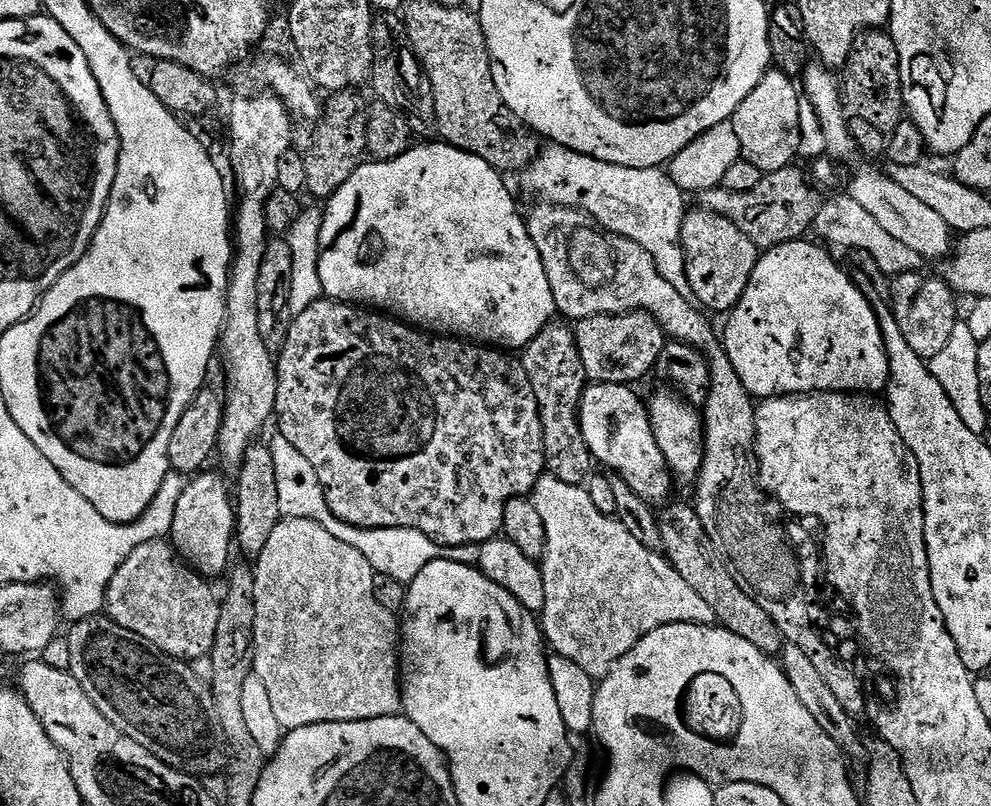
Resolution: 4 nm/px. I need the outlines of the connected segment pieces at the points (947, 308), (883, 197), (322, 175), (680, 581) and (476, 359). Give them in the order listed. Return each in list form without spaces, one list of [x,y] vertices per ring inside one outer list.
[[[924,270],[904,272],[901,276],[895,277],[891,281],[892,296],[890,292],[890,303],[893,314],[898,318],[898,327],[902,329],[906,343],[913,348],[914,354],[918,354],[918,358],[930,362],[934,358],[934,354],[940,353],[946,346],[946,342],[950,342],[950,334],[954,334],[954,326],[958,322],[958,316],[956,316],[958,296],[939,275],[927,276],[926,272]]]
[[[868,168],[865,172],[858,173],[849,182],[846,192],[854,198],[854,202],[859,202],[893,238],[898,238],[898,242],[910,246],[910,250],[914,250],[925,261],[940,259],[943,261],[953,249],[953,233],[941,216],[930,210],[930,206],[925,206],[919,198],[914,198],[914,194],[902,190],[898,182],[888,177],[887,171],[879,172],[876,168]]]
[[[349,90],[338,92],[332,100],[323,105],[322,115],[312,132],[312,145],[303,149],[306,162],[306,192],[307,195],[327,198],[333,196],[354,174],[356,167],[365,159],[368,147],[366,146],[366,100],[359,96],[359,91]]]
[[[545,474],[536,484],[536,491],[532,493],[530,499],[538,510],[542,522],[546,522],[546,550],[542,557],[542,578],[546,582],[546,606],[542,613],[542,631],[547,647],[555,655],[574,662],[574,666],[582,666],[582,670],[586,670],[586,674],[590,674],[592,680],[600,682],[604,677],[612,675],[612,667],[619,662],[622,654],[633,651],[636,645],[651,636],[654,630],[673,626],[712,626],[716,624],[714,610],[710,610],[706,601],[684,581],[682,574],[674,570],[672,563],[660,552],[652,552],[646,546],[642,546],[642,542],[638,542],[638,538],[634,538],[634,534],[630,534],[630,530],[626,530],[626,526],[622,526],[622,522],[615,516],[600,513],[594,506],[594,502],[591,501],[587,487],[567,484],[559,480],[557,476]]]
[[[321,298],[314,301],[306,310],[295,313],[291,317],[292,325],[287,325],[282,347],[276,360],[276,410],[275,423],[280,423],[279,435],[291,442],[294,450],[314,466],[318,474],[318,482],[324,488],[324,497],[330,510],[339,520],[355,528],[409,528],[426,534],[435,544],[443,544],[446,548],[457,548],[467,544],[481,545],[488,540],[497,539],[502,529],[497,524],[474,524],[474,508],[466,508],[462,504],[462,486],[456,484],[456,470],[460,470],[464,456],[476,456],[476,448],[490,446],[512,446],[518,450],[484,450],[484,452],[510,452],[520,454],[522,460],[528,458],[528,466],[546,468],[544,463],[544,427],[540,417],[538,398],[534,398],[534,386],[530,386],[530,378],[526,374],[523,363],[519,359],[511,360],[511,355],[475,342],[461,340],[450,336],[438,336],[431,332],[413,328],[402,320],[387,314],[369,310],[354,304],[342,304],[338,300]]]

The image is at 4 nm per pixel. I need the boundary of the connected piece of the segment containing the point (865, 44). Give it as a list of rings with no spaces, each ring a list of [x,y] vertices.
[[[870,28],[866,32],[858,33],[850,50],[847,72],[848,80],[846,76],[842,84],[842,99],[847,111],[852,116],[866,118],[866,122],[871,122],[885,134],[892,134],[899,126],[900,119],[902,121],[905,119],[906,109],[900,73],[900,55],[891,35],[879,28]]]

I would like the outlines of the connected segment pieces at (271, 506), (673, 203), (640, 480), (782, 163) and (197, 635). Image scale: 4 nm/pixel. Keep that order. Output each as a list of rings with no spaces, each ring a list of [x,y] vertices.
[[[257,442],[246,450],[238,473],[238,484],[234,486],[234,507],[236,509],[235,547],[249,561],[256,561],[266,550],[266,542],[270,534],[274,534],[274,526],[282,519],[278,506],[278,478],[274,474],[274,454],[267,443]]]
[[[549,143],[536,153],[535,160],[522,173],[524,188],[546,204],[557,204],[563,208],[577,208],[585,217],[592,216],[597,225],[605,232],[613,232],[622,238],[630,238],[630,242],[638,242],[646,254],[654,258],[654,266],[678,294],[692,296],[690,282],[684,274],[684,247],[682,246],[682,222],[686,215],[684,200],[686,193],[668,177],[663,167],[631,168],[630,166],[614,166],[610,162],[602,162],[598,158],[590,158],[586,154],[578,154],[574,150],[564,148],[561,144]]]
[[[589,383],[580,403],[580,425],[593,461],[597,465],[605,464],[609,473],[621,476],[638,498],[660,506],[669,499],[674,477],[662,450],[658,450],[647,403],[640,401],[636,390],[627,384]]]
[[[770,70],[746,94],[746,102],[738,106],[731,118],[734,134],[738,134],[740,155],[745,160],[754,162],[758,170],[764,173],[793,167],[799,152],[799,100],[802,97],[797,81],[782,71]]]
[[[169,541],[138,546],[108,583],[106,614],[134,631],[164,653],[185,662],[209,657],[217,637],[220,600],[205,577],[198,575],[177,554]]]

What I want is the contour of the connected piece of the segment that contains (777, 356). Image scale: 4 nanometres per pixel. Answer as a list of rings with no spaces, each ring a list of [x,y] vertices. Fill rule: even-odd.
[[[801,238],[791,240],[785,244],[779,244],[767,249],[757,259],[754,266],[754,274],[750,274],[750,282],[742,294],[735,308],[727,313],[728,325],[722,328],[722,343],[724,352],[730,358],[730,366],[742,378],[742,386],[754,398],[771,398],[774,396],[802,396],[810,392],[855,392],[857,394],[880,394],[888,387],[888,359],[886,358],[886,346],[882,338],[882,330],[878,326],[878,318],[870,306],[870,302],[864,297],[855,281],[851,280],[838,265],[828,262],[827,247],[819,243],[811,244],[811,239]]]

